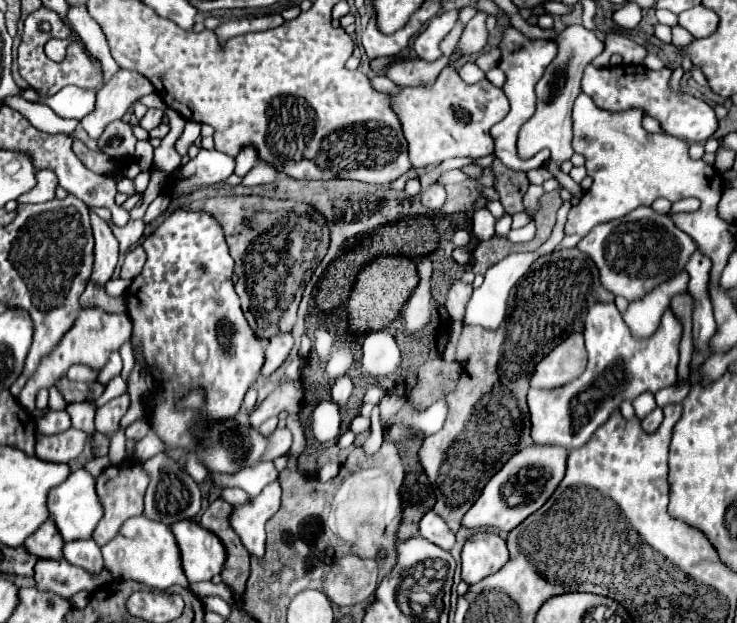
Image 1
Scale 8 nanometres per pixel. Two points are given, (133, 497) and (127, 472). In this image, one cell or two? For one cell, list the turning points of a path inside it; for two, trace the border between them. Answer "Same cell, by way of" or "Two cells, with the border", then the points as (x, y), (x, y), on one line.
Same cell, by way of (130, 485)

